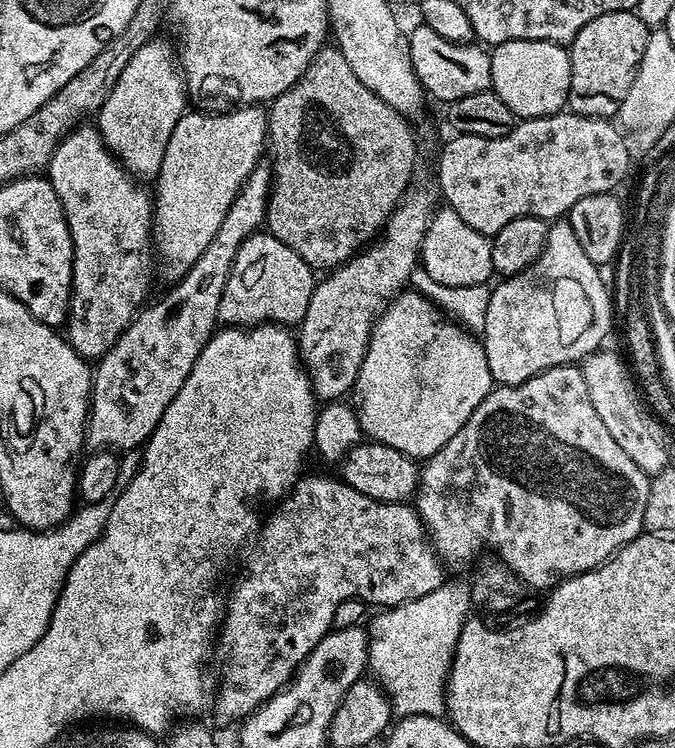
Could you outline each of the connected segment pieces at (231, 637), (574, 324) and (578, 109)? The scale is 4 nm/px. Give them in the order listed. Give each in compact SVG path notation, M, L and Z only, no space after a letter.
M301 475L297 480L292 491L279 501L267 513L266 519L262 524L262 536L264 532L264 556L257 560L252 560L248 564L248 572L252 576L244 576L232 588L232 597L227 597L226 607L222 612L222 623L218 629L218 652L220 648L220 689L214 692L214 704L216 700L216 712L224 720L243 721L244 717L249 716L254 710L258 710L268 699L282 688L288 687L289 680L296 675L301 662L322 642L322 638L332 628L332 619L334 610L338 610L338 605L347 600L362 600L365 605L380 604L376 606L395 606L413 600L422 598L434 590L438 590L440 585L445 583L446 573L445 565L440 563L440 557L437 556L435 548L432 547L420 515L416 513L415 507L411 503L401 502L398 504L387 504L381 500L370 498L358 490L354 490L343 480L332 476L308 476Z
M557 218L548 224L548 237L536 261L526 266L526 270L501 279L501 284L492 288L490 306L486 306L482 343L490 374L497 385L521 384L554 366L576 364L603 345L600 343L612 328L614 296L604 285L600 272L598 265L586 258L567 219Z
M614 10L610 14L598 14L594 22L586 22L582 30L572 40L568 48L570 58L570 90L567 107L577 116L599 116L612 118L617 115L636 77L638 66L642 62L642 54L646 54L649 25L644 24L640 16L632 10Z

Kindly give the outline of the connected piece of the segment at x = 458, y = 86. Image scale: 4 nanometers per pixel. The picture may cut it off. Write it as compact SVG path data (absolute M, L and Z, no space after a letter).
M417 26L413 32L409 31L407 37L412 65L420 85L431 99L433 96L436 100L451 102L458 98L470 98L470 94L489 91L490 52L487 47L479 48L476 42L459 44L423 26Z

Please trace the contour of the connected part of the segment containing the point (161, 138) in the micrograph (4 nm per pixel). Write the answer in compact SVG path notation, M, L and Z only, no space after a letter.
M156 38L149 40L138 54L134 54L134 58L130 58L130 62L126 62L126 70L118 74L114 90L110 90L94 120L104 145L129 176L140 182L155 181L160 173L162 154L166 154L170 134L174 134L174 126L178 126L184 116L184 103L190 100L185 73L174 63L173 53L171 56L158 41Z

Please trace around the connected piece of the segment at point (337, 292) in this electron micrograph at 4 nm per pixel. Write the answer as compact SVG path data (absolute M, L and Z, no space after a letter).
M413 187L400 201L400 205L393 210L392 217L385 224L384 231L377 239L357 252L355 256L351 256L339 268L331 269L325 275L328 277L321 284L319 281L312 289L310 306L306 306L306 314L298 325L298 351L304 371L308 373L308 379L312 382L312 392L317 401L336 402L347 397L344 395L347 392L349 395L355 389L358 370L364 361L364 355L368 349L368 339L377 316L393 299L397 289L407 285L411 281L412 273L417 271L422 238L428 229L428 221L432 219L434 205L437 203L435 200L438 200L438 196L433 189L432 193L428 188L415 188Z

